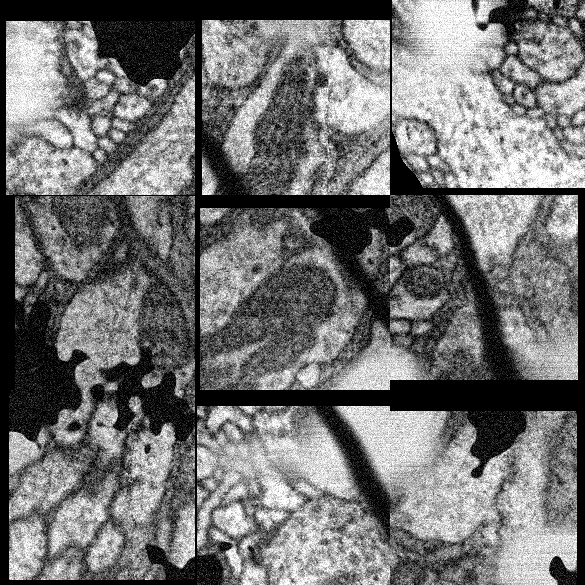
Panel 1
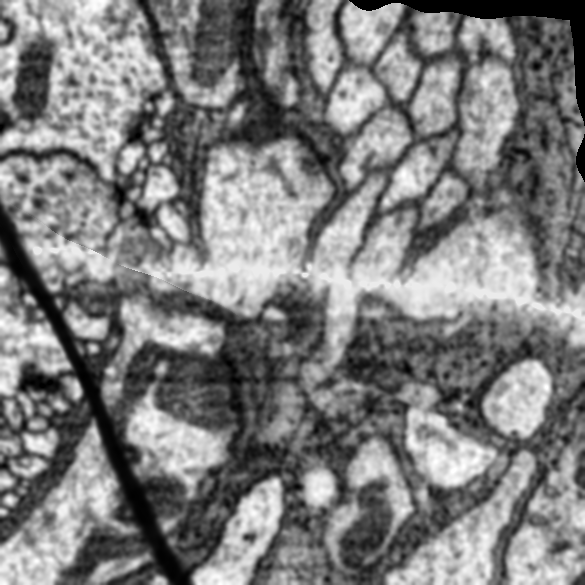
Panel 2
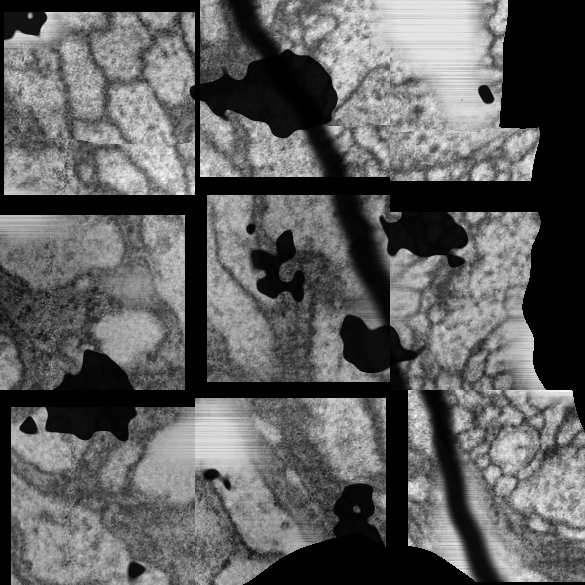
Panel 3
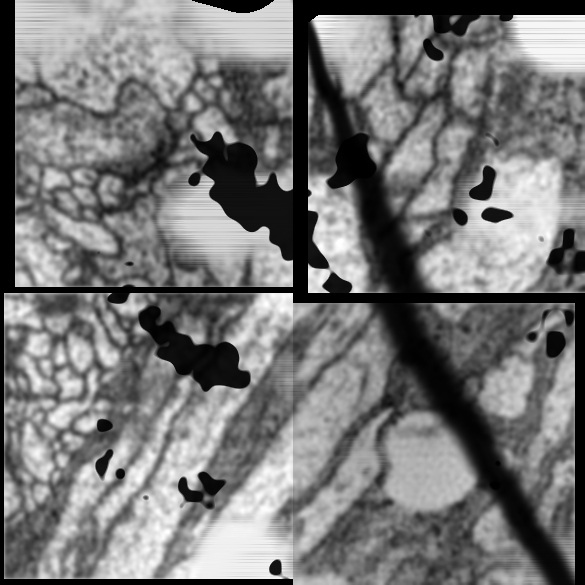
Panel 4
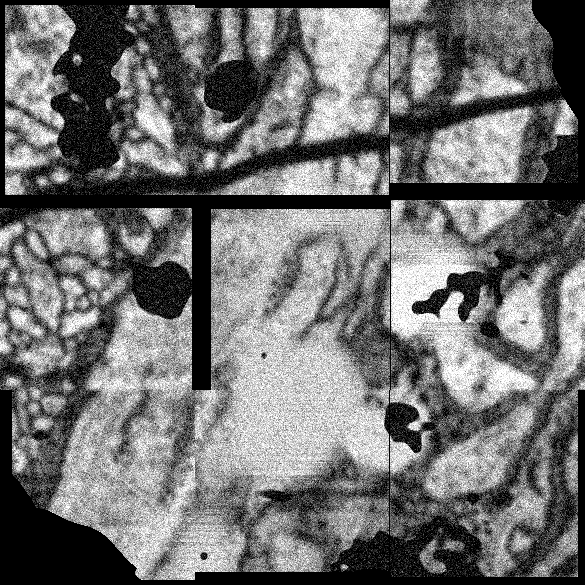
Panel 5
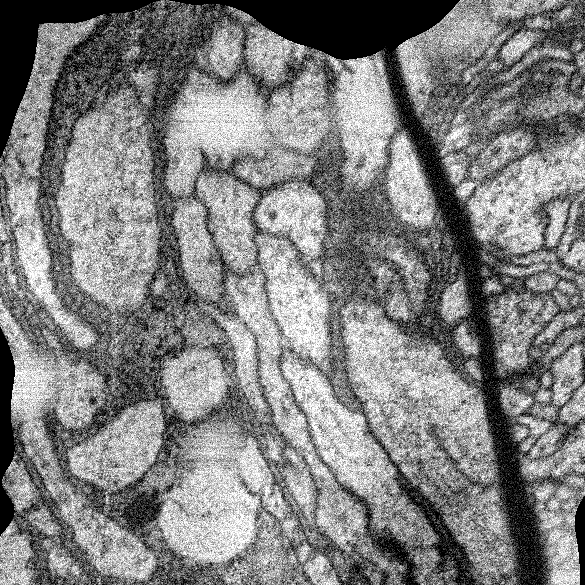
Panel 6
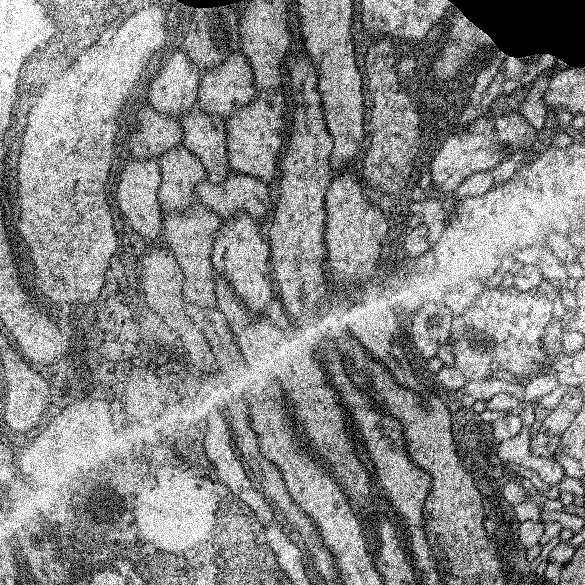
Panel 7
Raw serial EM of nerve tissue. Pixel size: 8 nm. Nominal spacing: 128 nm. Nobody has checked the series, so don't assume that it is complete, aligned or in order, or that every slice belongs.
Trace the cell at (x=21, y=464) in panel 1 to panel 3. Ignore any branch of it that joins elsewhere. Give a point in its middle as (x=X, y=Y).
(x=169, y=67)

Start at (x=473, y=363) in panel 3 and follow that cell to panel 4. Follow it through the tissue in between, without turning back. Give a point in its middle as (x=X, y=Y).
(x=59, y=357)

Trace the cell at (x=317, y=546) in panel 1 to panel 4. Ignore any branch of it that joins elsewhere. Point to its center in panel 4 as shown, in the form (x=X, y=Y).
(x=62, y=137)

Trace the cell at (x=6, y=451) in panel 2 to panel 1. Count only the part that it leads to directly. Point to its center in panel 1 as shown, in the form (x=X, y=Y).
(x=125, y=85)

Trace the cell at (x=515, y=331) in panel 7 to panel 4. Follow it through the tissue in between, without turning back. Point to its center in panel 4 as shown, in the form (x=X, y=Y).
(x=143, y=252)

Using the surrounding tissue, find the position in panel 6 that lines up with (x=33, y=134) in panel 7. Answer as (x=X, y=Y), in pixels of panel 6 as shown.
(x=83, y=128)

